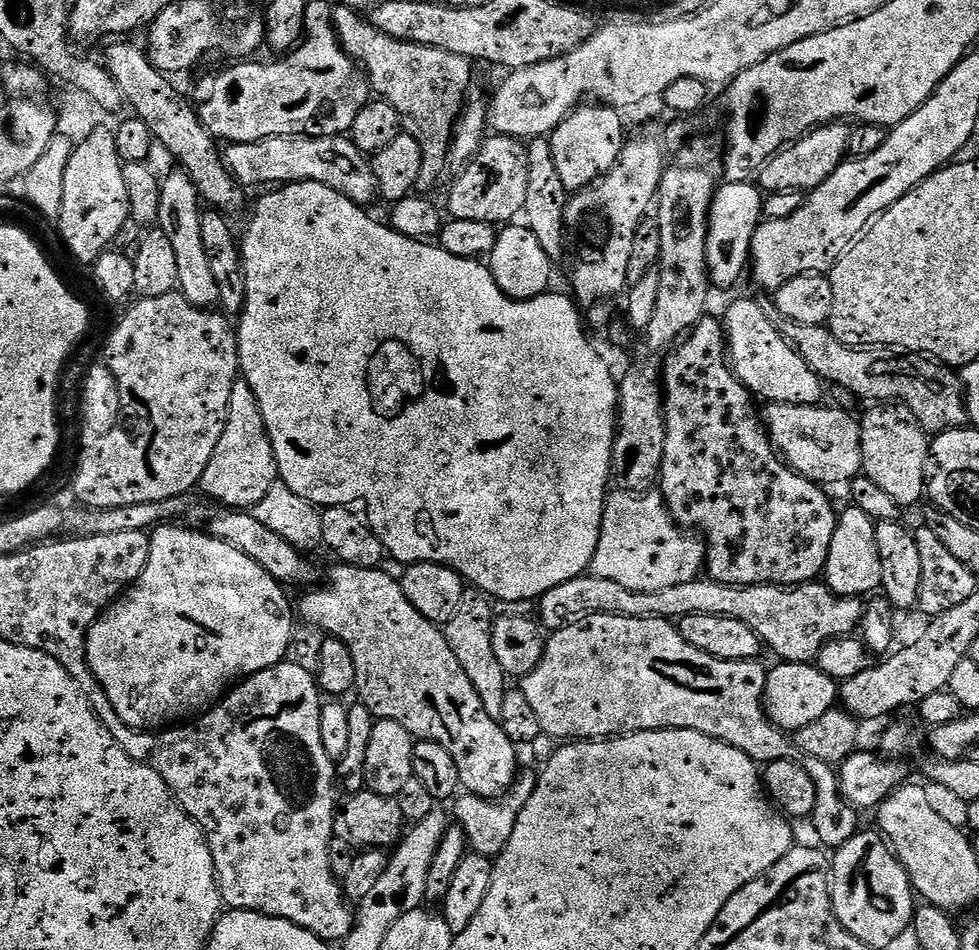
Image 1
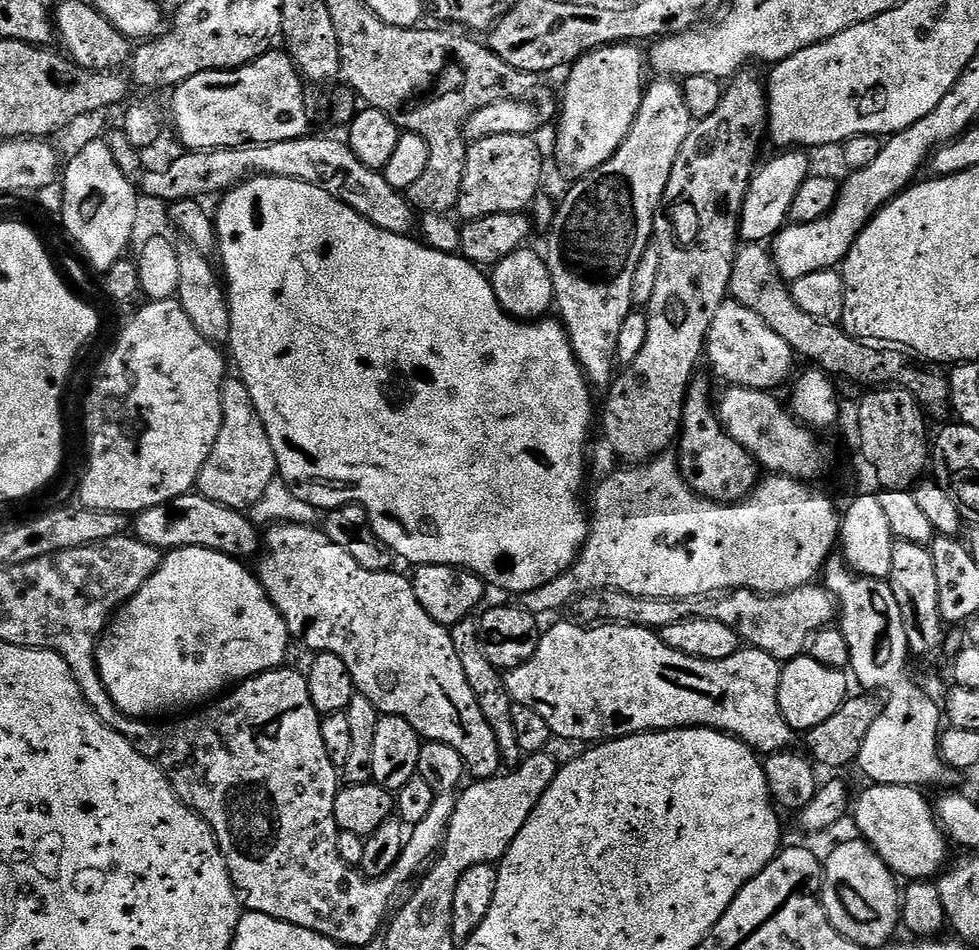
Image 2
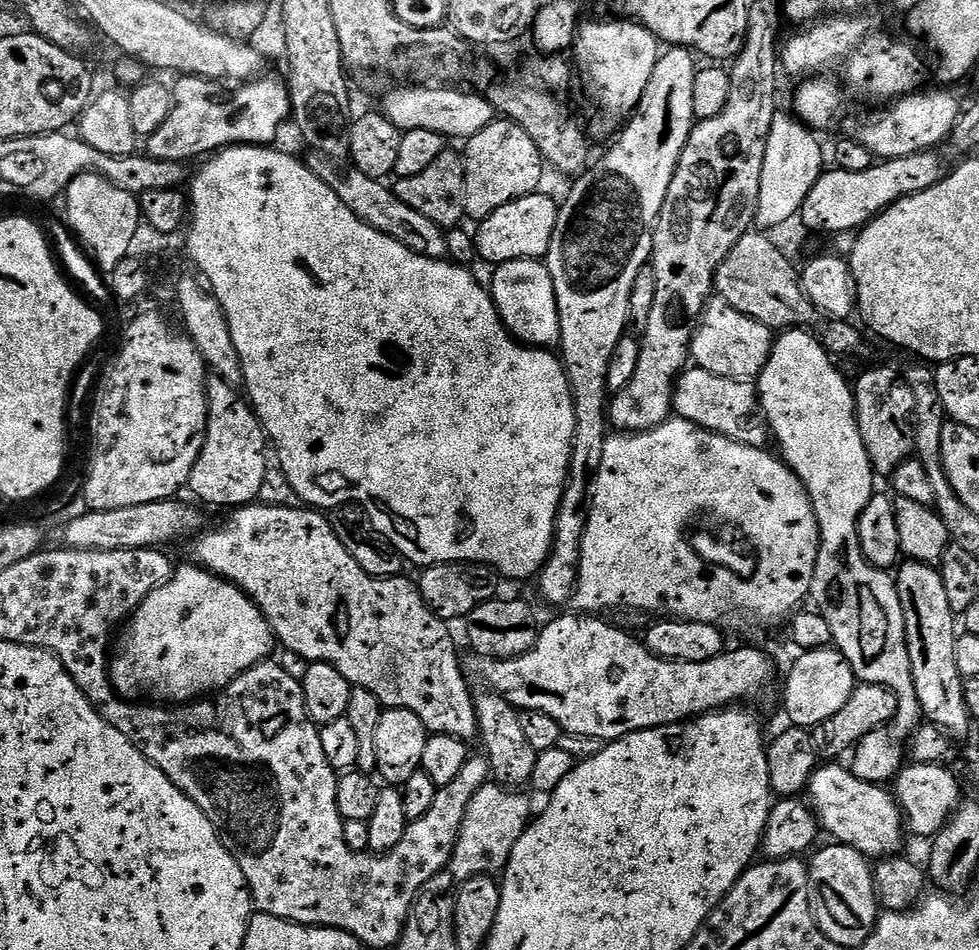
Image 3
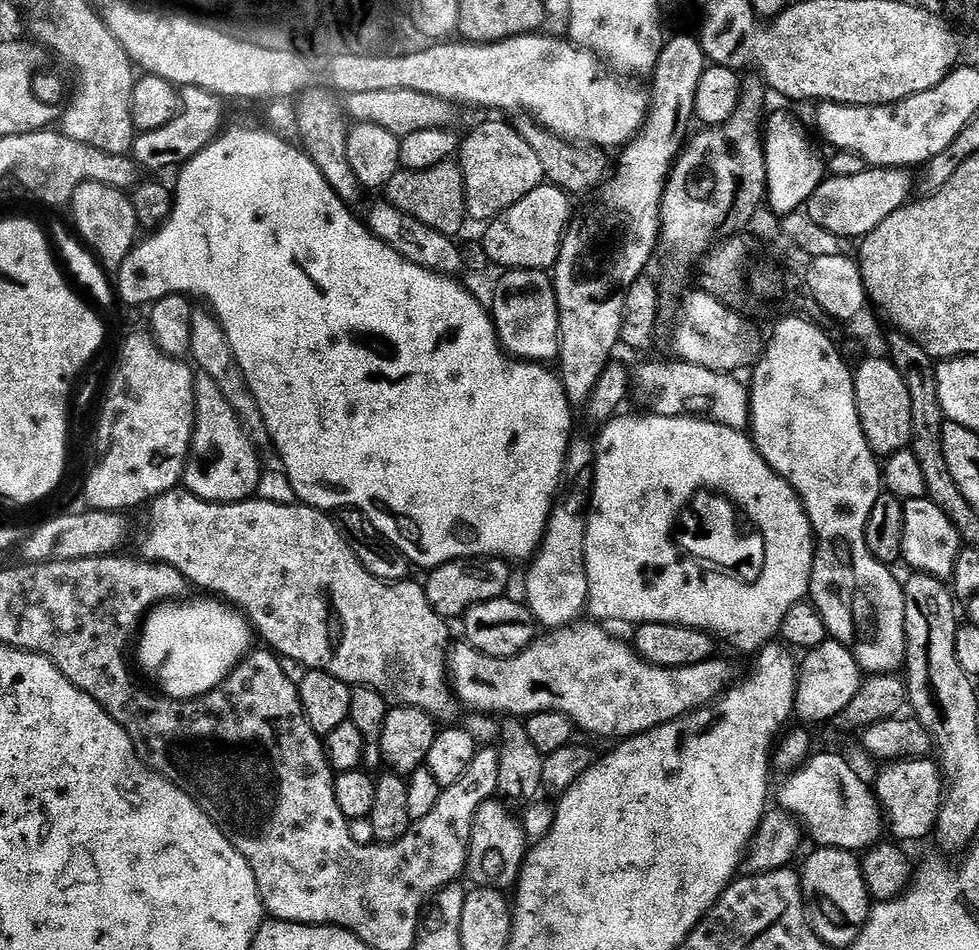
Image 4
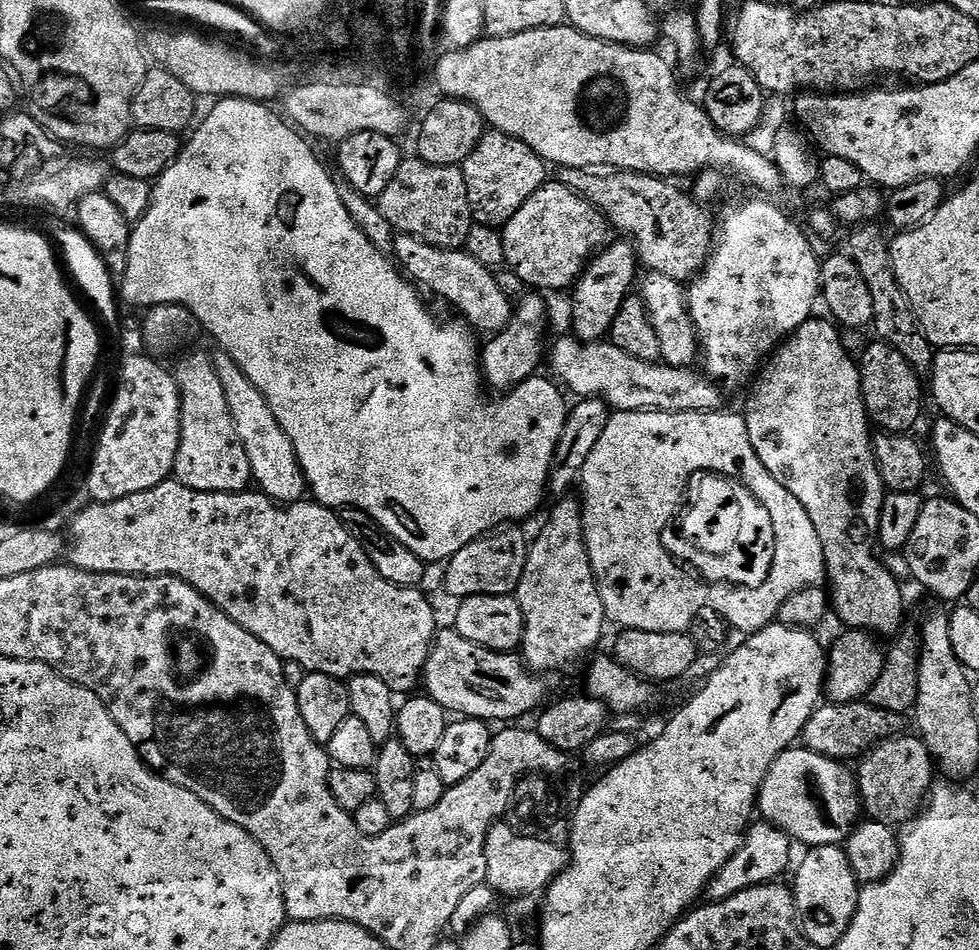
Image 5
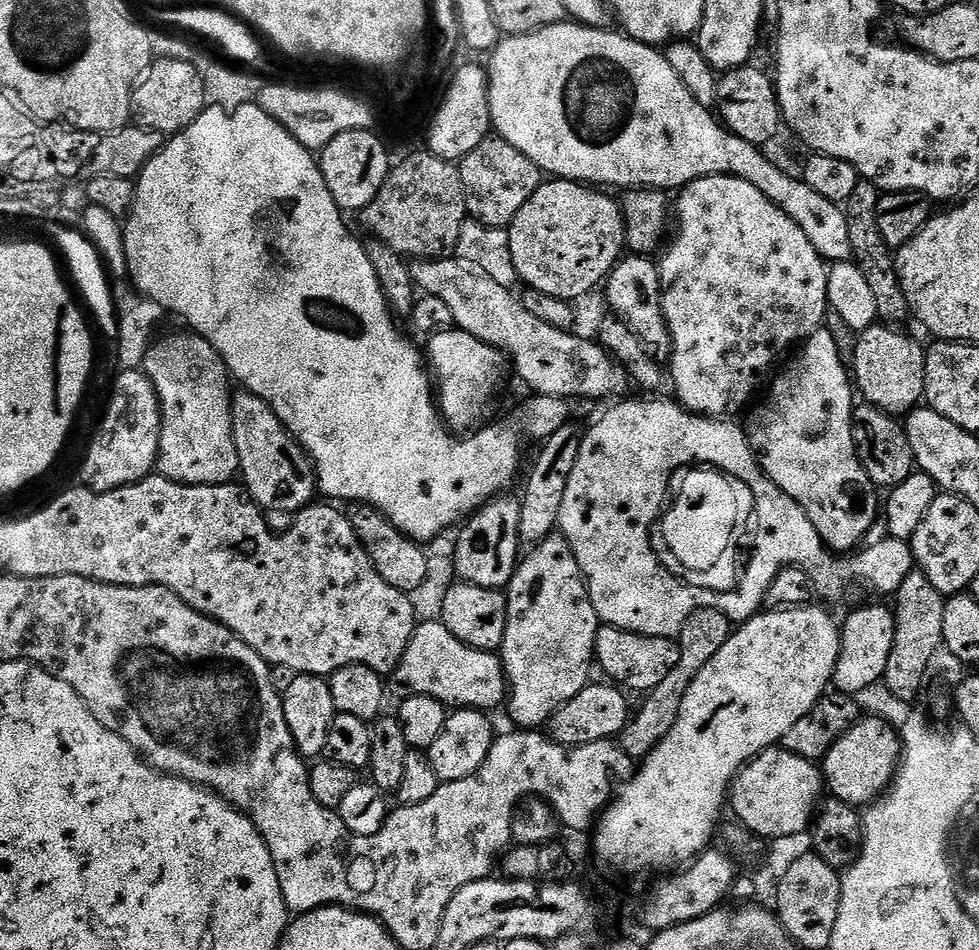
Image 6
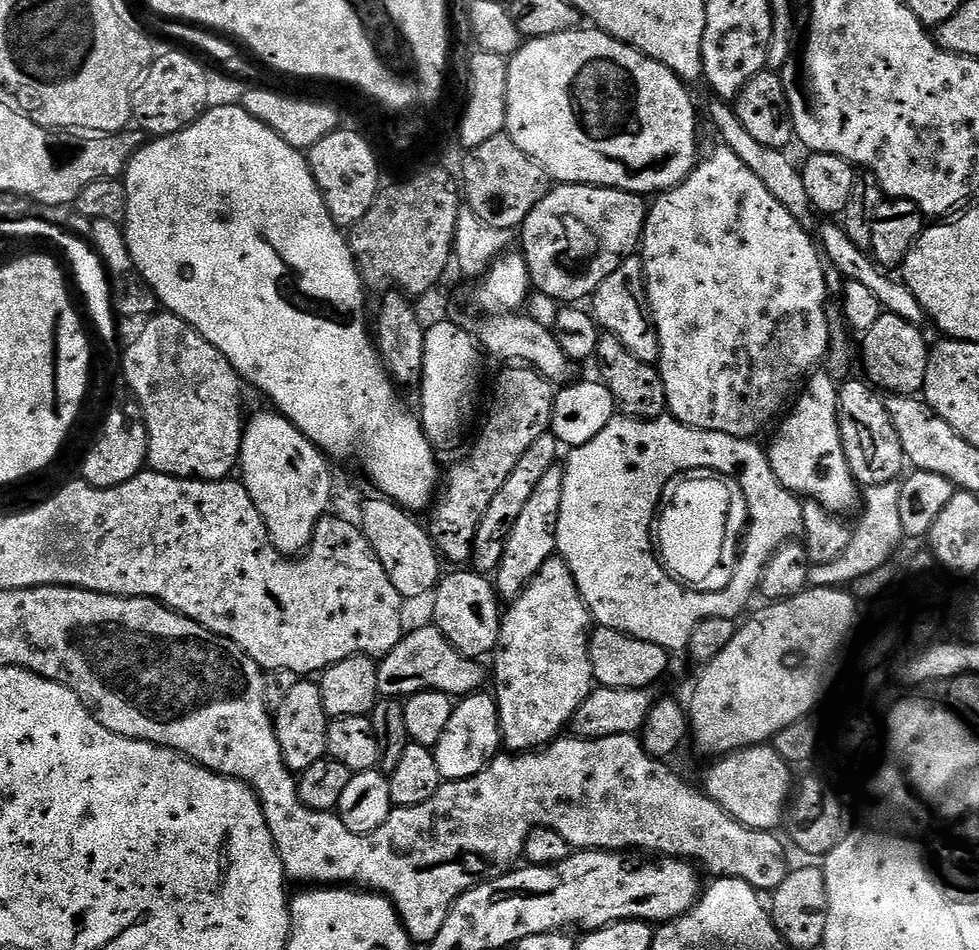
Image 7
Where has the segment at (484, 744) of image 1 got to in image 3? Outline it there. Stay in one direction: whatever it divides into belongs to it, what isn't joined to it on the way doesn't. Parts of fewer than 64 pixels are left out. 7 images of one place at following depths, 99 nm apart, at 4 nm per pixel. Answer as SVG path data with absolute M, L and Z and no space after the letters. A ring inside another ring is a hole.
M257 502L251 506L237 508L229 516L232 517L221 528L216 528L213 532L211 530L205 531L195 541L195 544L197 543L195 563L199 567L205 568L206 571L221 576L223 580L228 580L229 583L241 588L260 607L260 612L268 619L268 624L272 627L273 637L279 643L281 640L284 643L281 645L287 651L298 654L310 662L334 666L334 670L338 670L338 674L342 674L342 678L346 678L352 685L362 690L370 690L370 694L374 694L374 698L378 698L378 702L384 708L401 708L418 714L418 718L422 718L429 733L453 736L465 742L477 739L476 707L472 701L473 689L468 688L467 682L464 681L464 672L460 669L459 658L456 657L456 644L452 641L451 630L448 629L451 627L445 621L439 620L426 607L424 600L420 597L419 587L413 581L411 584L410 581L404 580L405 578L378 580L376 577L366 574L366 570L362 570L362 566L358 566L358 562L354 562L354 558L350 558L350 550L346 550L346 546L342 546L342 542L338 542L338 534L334 534L334 530L328 525L328 517L323 511L313 510L308 506L276 508Z

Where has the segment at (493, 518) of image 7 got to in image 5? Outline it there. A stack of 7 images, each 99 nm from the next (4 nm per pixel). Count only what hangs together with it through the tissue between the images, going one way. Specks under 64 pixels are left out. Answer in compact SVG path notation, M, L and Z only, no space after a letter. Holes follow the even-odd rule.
M519 523L502 524L499 528L492 528L484 536L479 536L470 546L462 546L458 554L454 554L443 565L444 588L450 595L456 596L457 601L465 600L471 596L511 596L516 587L522 582L522 570L526 570L526 558L530 547L529 537L524 537L524 532Z

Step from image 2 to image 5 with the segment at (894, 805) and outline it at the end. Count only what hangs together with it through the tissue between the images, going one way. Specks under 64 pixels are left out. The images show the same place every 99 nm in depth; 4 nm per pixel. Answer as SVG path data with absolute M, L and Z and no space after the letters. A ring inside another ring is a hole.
M793 746L775 760L770 770L764 775L758 795L758 812L767 823L780 828L788 839L797 845L808 848L821 848L831 844L840 846L847 839L849 832L856 827L861 815L862 805L858 790L851 775L844 773L845 765L839 760L831 760L822 754L814 754L809 748Z

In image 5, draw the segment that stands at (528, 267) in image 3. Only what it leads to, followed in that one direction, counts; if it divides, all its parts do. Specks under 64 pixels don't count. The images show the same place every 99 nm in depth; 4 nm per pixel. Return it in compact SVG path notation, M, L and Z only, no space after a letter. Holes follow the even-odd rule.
M528 294L515 305L512 318L505 328L493 335L488 345L482 348L482 380L485 385L497 388L497 393L511 392L531 376L537 375L540 351L544 348L544 323L548 320L545 297Z

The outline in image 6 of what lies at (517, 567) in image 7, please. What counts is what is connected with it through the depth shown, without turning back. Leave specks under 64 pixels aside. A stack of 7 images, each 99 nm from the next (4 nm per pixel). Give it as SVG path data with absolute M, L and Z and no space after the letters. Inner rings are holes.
M569 422L554 430L547 440L539 445L540 454L532 466L532 473L524 484L520 496L520 542L524 546L542 543L547 536L557 531L562 510L562 497L566 495L566 482L570 482L570 473L574 471L574 462L578 462L578 450L582 439L581 429Z

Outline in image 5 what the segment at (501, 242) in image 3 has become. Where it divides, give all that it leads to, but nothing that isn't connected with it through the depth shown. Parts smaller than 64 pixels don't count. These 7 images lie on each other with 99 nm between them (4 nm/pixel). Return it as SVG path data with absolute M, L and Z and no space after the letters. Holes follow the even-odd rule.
M546 182L522 202L514 218L505 222L501 238L504 264L529 289L545 293L568 290L580 279L593 255L605 247L608 232L608 221L590 202L571 192L565 184Z

